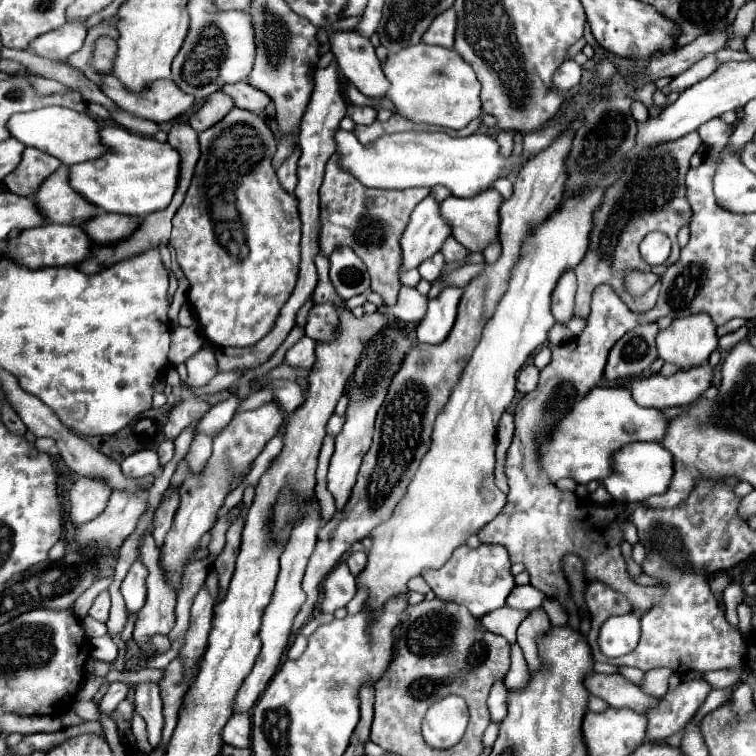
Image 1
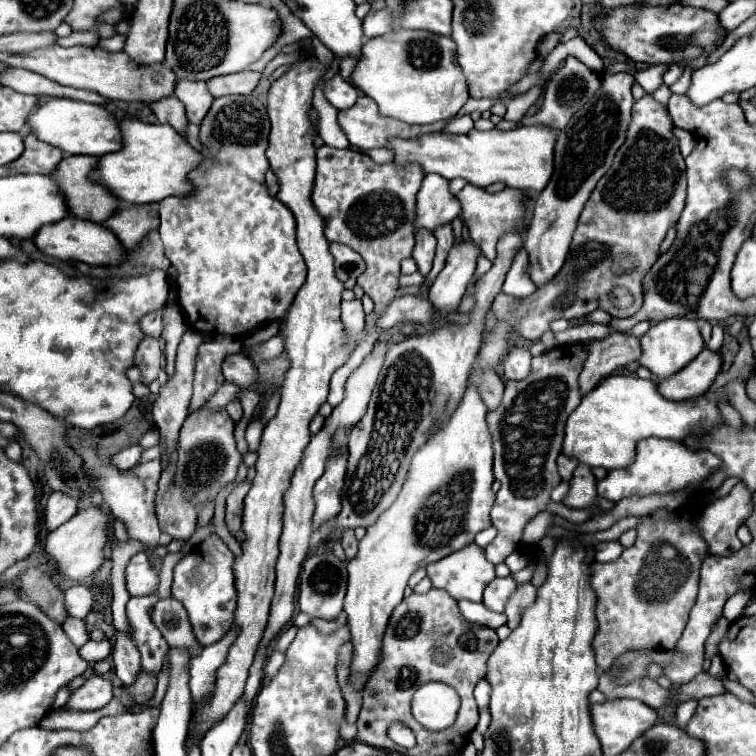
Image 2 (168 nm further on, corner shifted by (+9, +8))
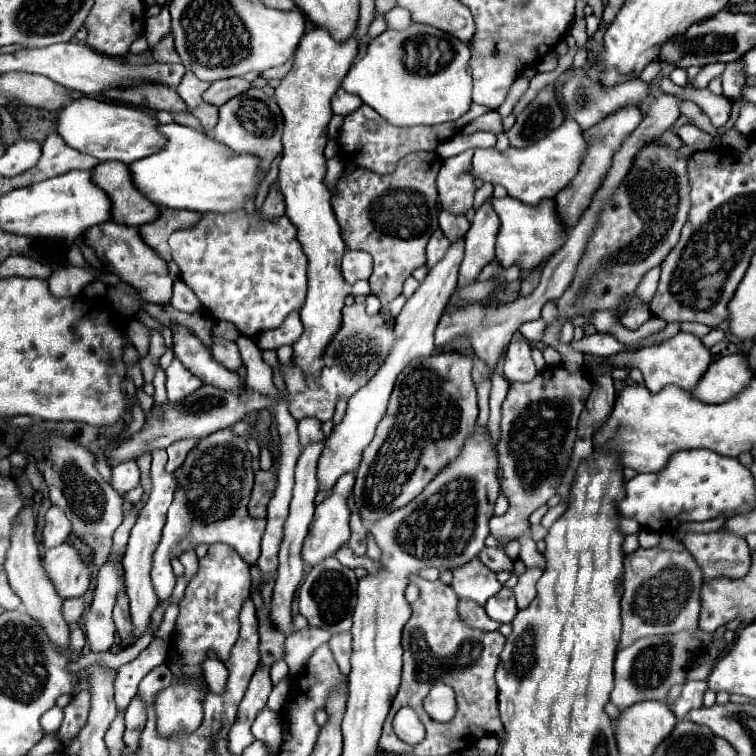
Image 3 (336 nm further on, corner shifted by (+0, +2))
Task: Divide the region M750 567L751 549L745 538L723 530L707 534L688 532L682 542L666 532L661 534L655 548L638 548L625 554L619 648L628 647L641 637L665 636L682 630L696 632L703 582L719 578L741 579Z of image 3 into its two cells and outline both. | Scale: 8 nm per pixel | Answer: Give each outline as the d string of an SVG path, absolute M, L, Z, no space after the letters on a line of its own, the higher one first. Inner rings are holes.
M723 530L707 534L688 532L681 543L690 552L690 556L694 557L694 561L701 570L703 582L719 578L741 579L750 570L751 549L748 547L745 538L734 535L734 532Z
M672 533L661 534L655 548L638 548L625 554L624 569L619 648L628 647L641 637L665 636L682 630L696 632L703 577L694 557L683 543L673 538Z

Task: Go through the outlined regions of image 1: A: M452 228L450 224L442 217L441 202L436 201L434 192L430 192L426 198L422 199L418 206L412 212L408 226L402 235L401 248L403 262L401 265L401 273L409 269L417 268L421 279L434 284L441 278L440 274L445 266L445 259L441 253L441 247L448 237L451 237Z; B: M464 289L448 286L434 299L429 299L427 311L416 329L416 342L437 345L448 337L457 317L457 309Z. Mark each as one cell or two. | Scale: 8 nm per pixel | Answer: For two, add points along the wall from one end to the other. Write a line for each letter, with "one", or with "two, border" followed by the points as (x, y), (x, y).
A: two, border (440, 252), (437, 251), (432, 254), (416, 267)
B: one

